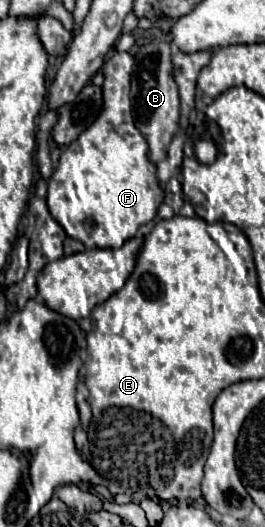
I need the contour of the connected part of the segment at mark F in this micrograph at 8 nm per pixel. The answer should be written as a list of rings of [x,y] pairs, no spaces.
[[[112,53],[104,63],[104,109],[100,117],[90,125],[80,137],[64,148],[60,163],[47,182],[47,206],[52,217],[64,227],[64,231],[82,241],[88,248],[118,249],[124,241],[132,239],[140,225],[152,221],[158,213],[158,205],[164,199],[160,183],[156,179],[156,165],[146,157],[146,139],[138,133],[132,113],[130,113],[130,75],[134,67],[134,57],[130,53]]]

